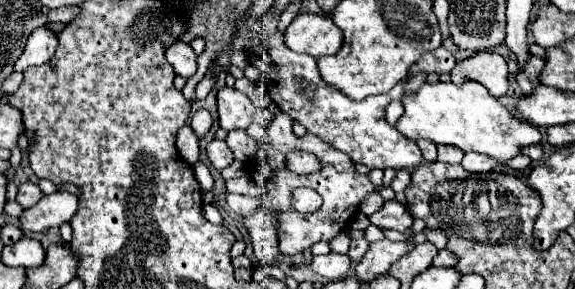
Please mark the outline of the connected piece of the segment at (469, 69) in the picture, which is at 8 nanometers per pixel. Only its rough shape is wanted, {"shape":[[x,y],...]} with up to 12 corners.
{"shape":[[480,51],[460,61],[452,83],[482,83],[506,97],[508,65],[498,53]]}

